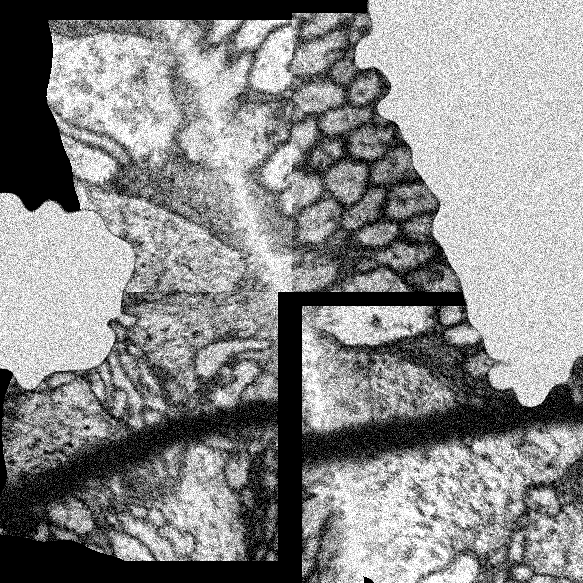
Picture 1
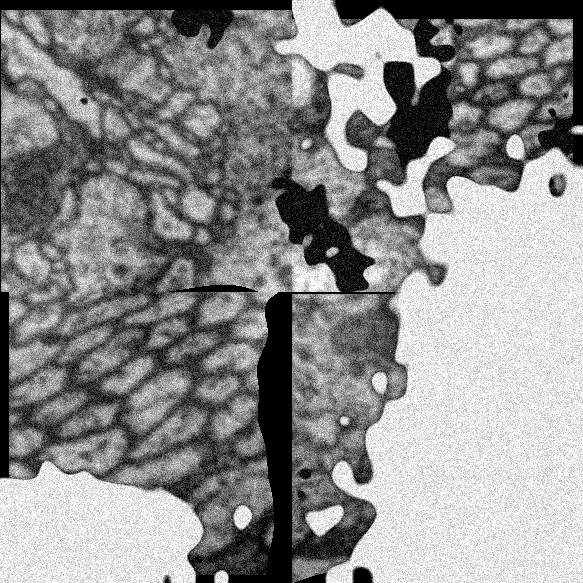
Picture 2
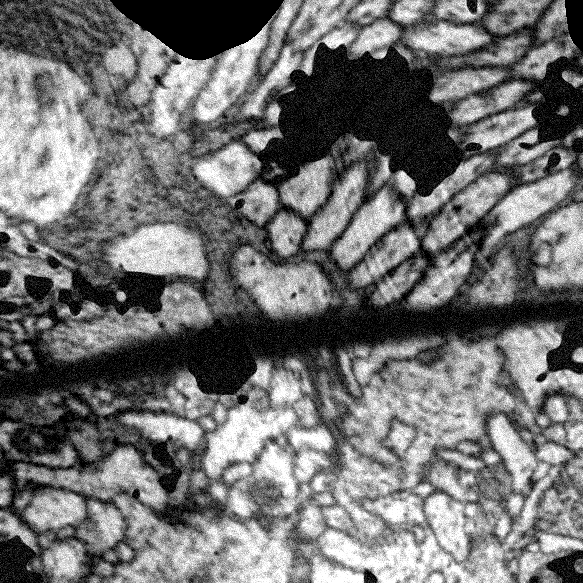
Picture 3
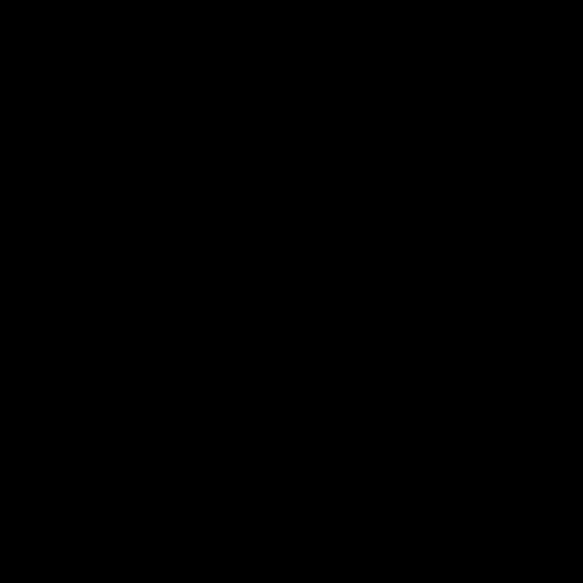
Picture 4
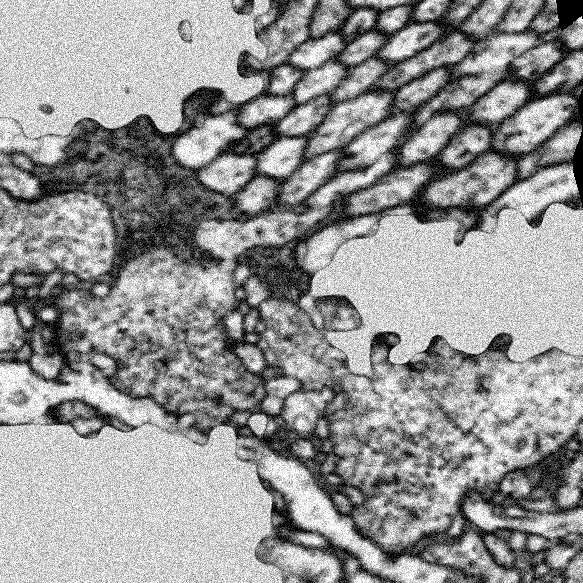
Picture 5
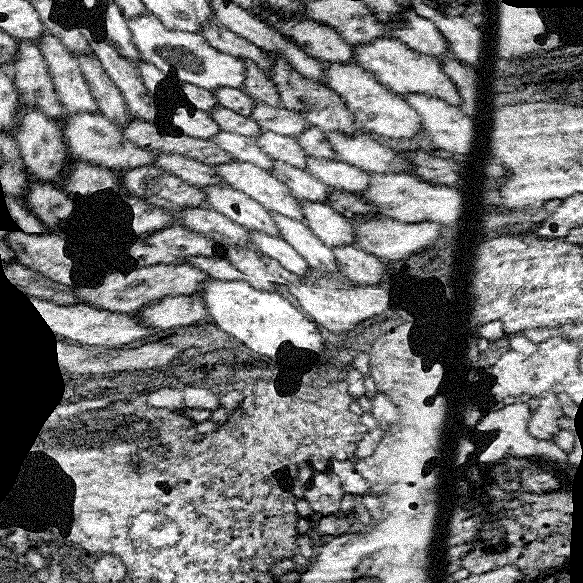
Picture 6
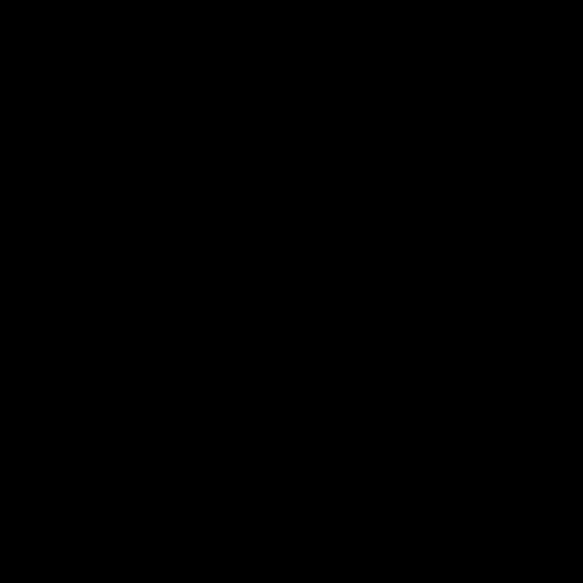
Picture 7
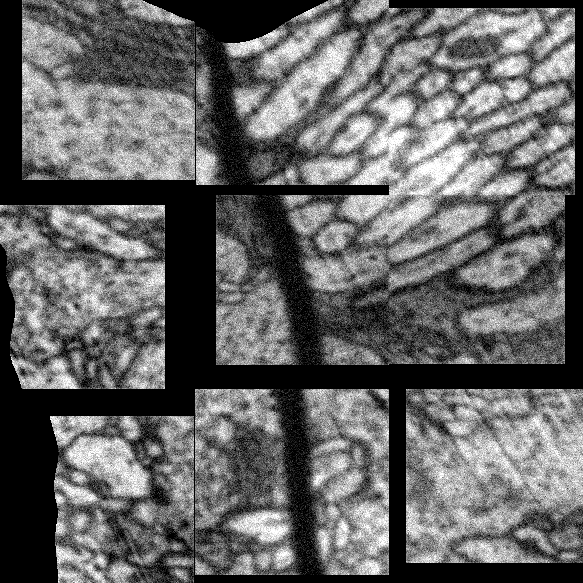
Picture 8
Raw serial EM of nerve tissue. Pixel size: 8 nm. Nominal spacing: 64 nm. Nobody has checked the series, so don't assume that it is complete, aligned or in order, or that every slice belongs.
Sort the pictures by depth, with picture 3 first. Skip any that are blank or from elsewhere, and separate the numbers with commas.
3, 8, 5, 6, 2, 1

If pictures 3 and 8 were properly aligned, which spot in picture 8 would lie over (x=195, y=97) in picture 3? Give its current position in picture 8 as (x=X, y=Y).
(x=258, y=109)

